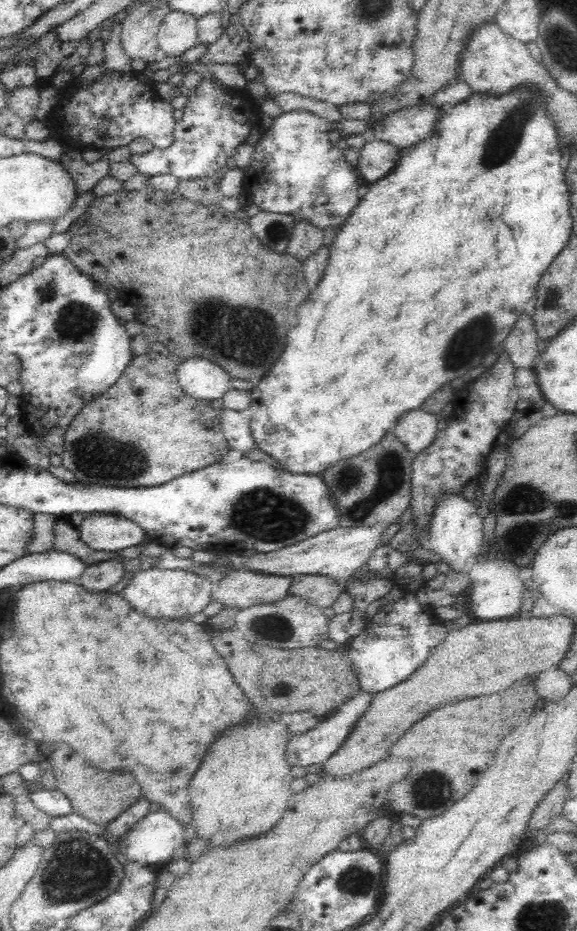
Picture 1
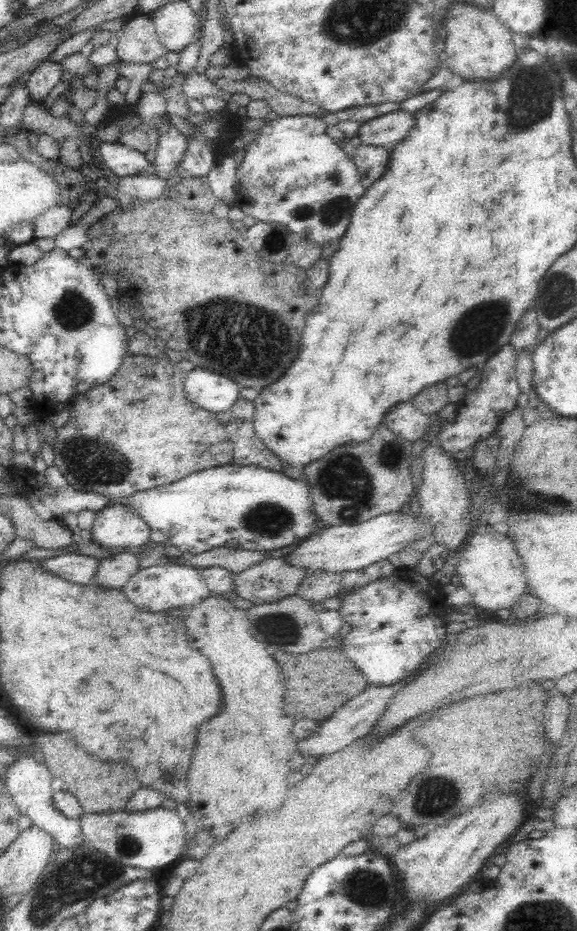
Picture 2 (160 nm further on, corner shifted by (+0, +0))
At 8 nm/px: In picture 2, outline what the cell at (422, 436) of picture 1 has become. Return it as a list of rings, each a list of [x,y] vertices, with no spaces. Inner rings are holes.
[[[410,401],[396,403],[382,422],[400,438],[414,442],[422,438],[431,424],[431,415],[420,412]]]

